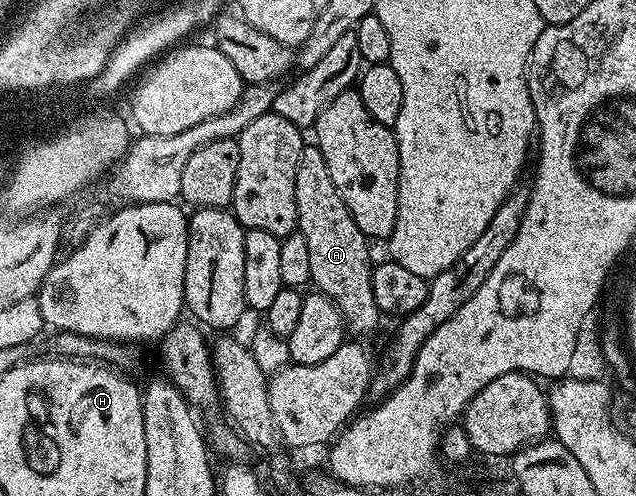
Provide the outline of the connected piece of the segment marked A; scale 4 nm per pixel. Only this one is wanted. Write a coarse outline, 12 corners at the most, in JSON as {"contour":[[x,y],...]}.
{"contour":[[317,144],[296,163],[313,288],[365,338],[380,314],[371,242]]}

